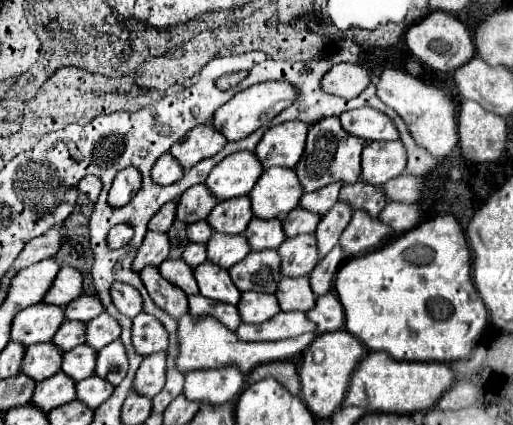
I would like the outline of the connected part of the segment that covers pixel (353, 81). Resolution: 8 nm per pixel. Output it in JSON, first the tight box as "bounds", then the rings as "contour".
{"bounds":[320,63,370,99],"contour":[[[340,63],[334,65],[320,81],[320,87],[328,95],[336,95],[342,99],[354,99],[362,89],[370,83],[370,69],[364,65]]]}

